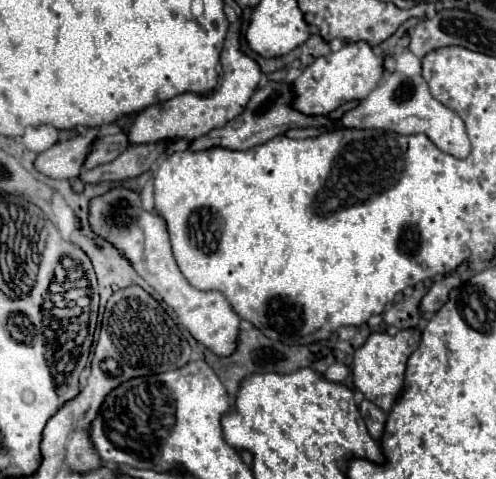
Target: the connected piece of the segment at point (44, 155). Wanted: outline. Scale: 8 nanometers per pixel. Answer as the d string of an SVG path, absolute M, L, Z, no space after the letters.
M90 128L86 136L74 136L72 140L56 142L52 148L38 154L38 158L34 160L34 168L50 178L74 180L82 170L82 162L94 138L96 130Z

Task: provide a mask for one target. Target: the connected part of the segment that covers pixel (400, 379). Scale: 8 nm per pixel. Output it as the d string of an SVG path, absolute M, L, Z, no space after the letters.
M402 330L394 338L388 334L372 334L362 348L356 350L352 362L352 380L355 388L358 388L366 400L374 402L380 410L390 412L396 398L402 392L404 386L404 372L408 356L418 348L420 344L420 332L416 330Z

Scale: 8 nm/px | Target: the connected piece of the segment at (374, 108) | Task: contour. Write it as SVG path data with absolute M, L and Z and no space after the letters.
M400 72L386 74L382 82L360 102L358 108L348 110L342 118L346 128L382 128L398 134L426 134L442 152L466 158L470 154L470 140L464 130L462 118L450 108L432 98L426 80L422 76L406 76Z

